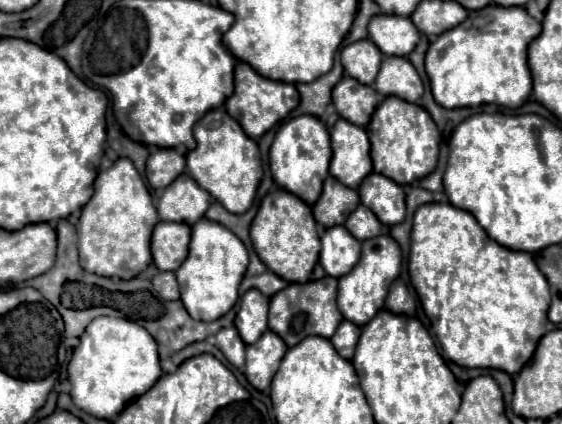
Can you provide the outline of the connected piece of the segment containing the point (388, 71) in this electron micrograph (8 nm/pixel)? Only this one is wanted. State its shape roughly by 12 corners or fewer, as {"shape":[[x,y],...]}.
{"shape":[[385,56],[375,90],[417,102],[423,82],[403,56]]}

